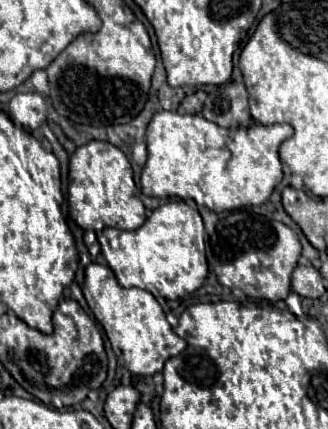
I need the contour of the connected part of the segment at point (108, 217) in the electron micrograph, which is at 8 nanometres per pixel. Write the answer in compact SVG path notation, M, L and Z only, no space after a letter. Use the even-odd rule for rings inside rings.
M89 141L87 145L77 147L69 161L69 181L69 213L85 231L98 232L106 227L137 229L143 225L145 207L139 199L131 163L115 145L107 141Z

